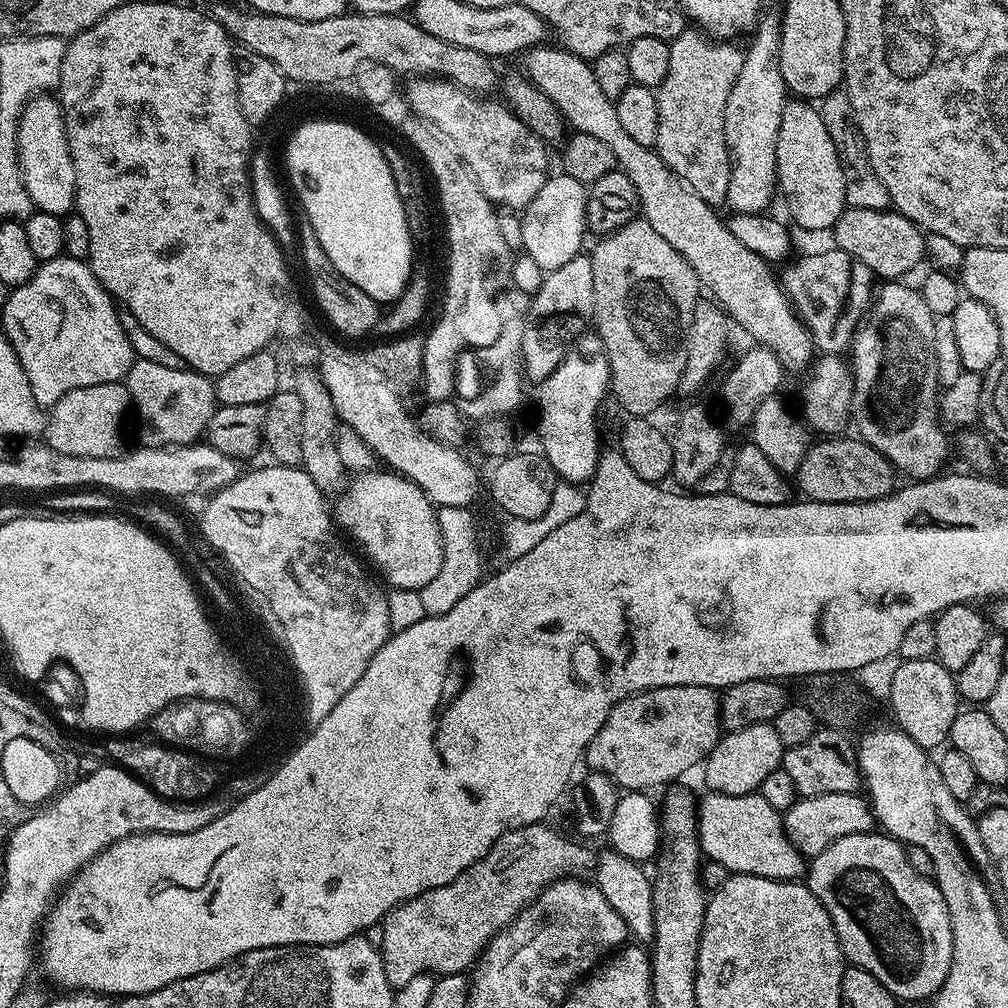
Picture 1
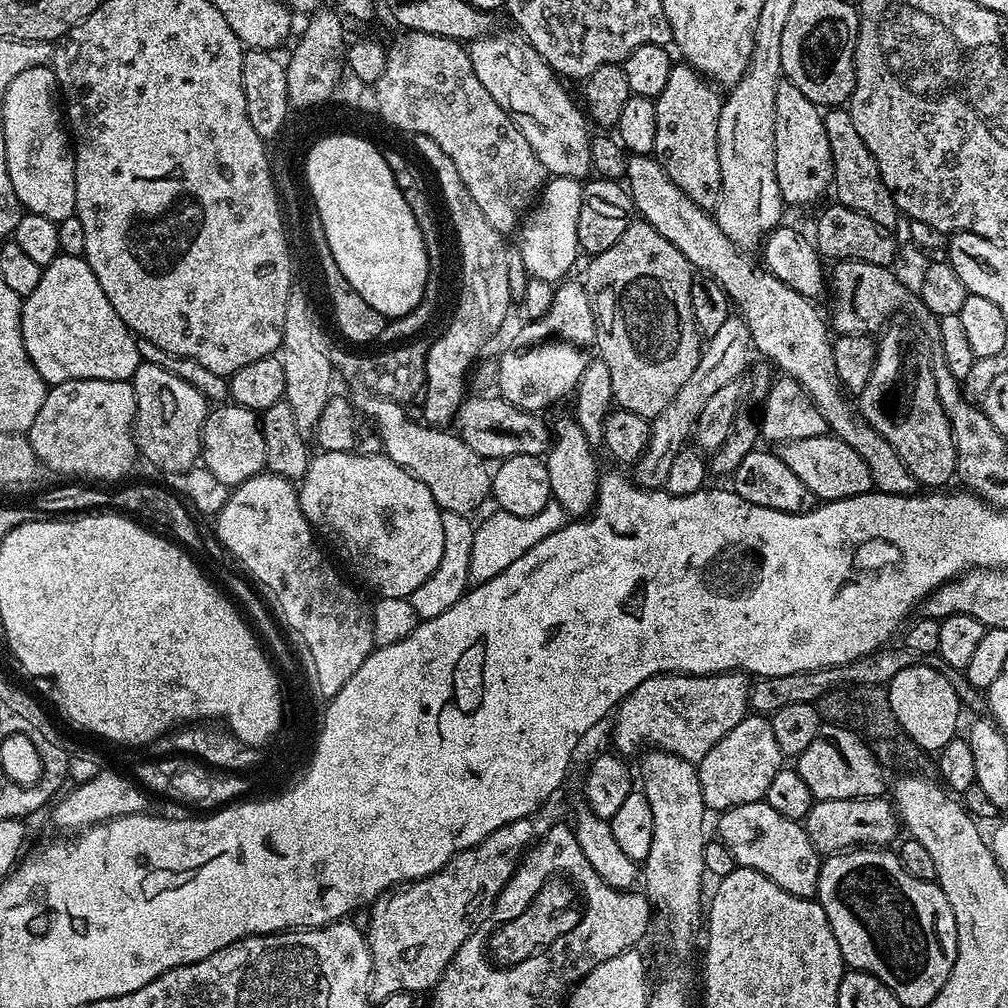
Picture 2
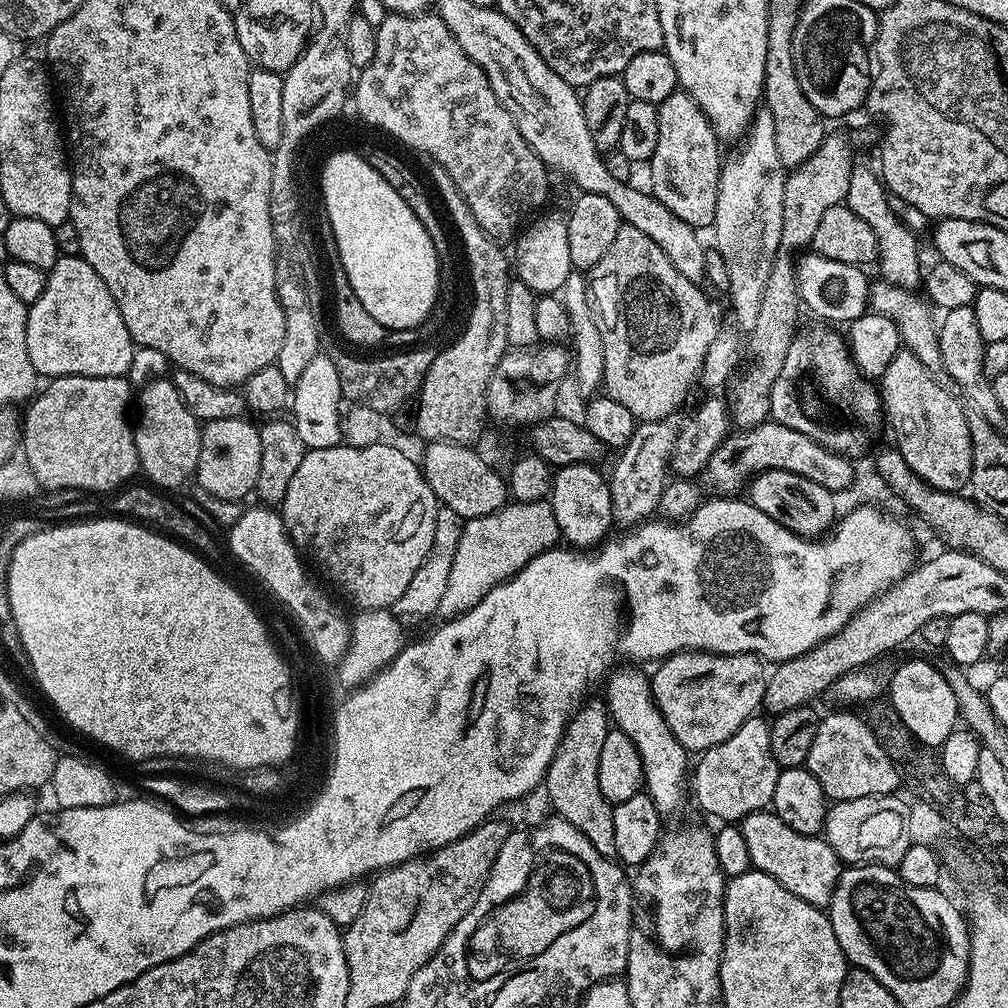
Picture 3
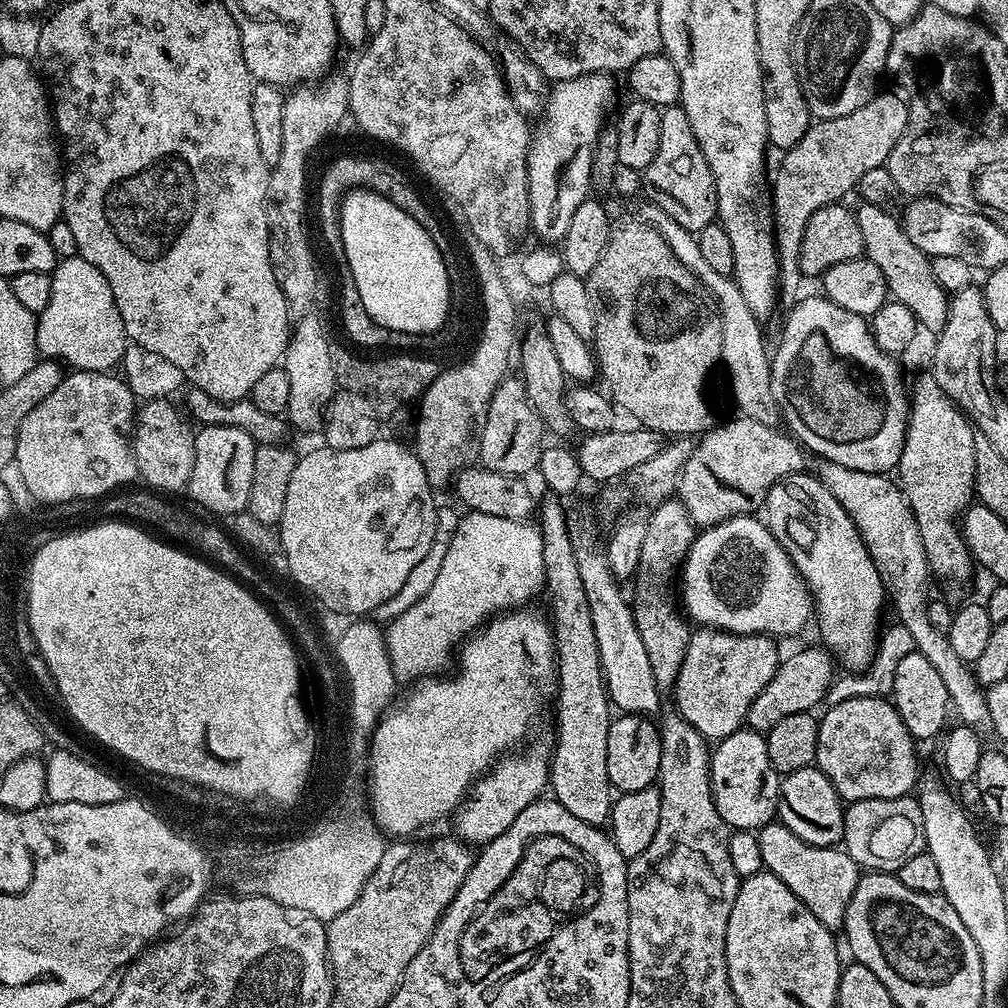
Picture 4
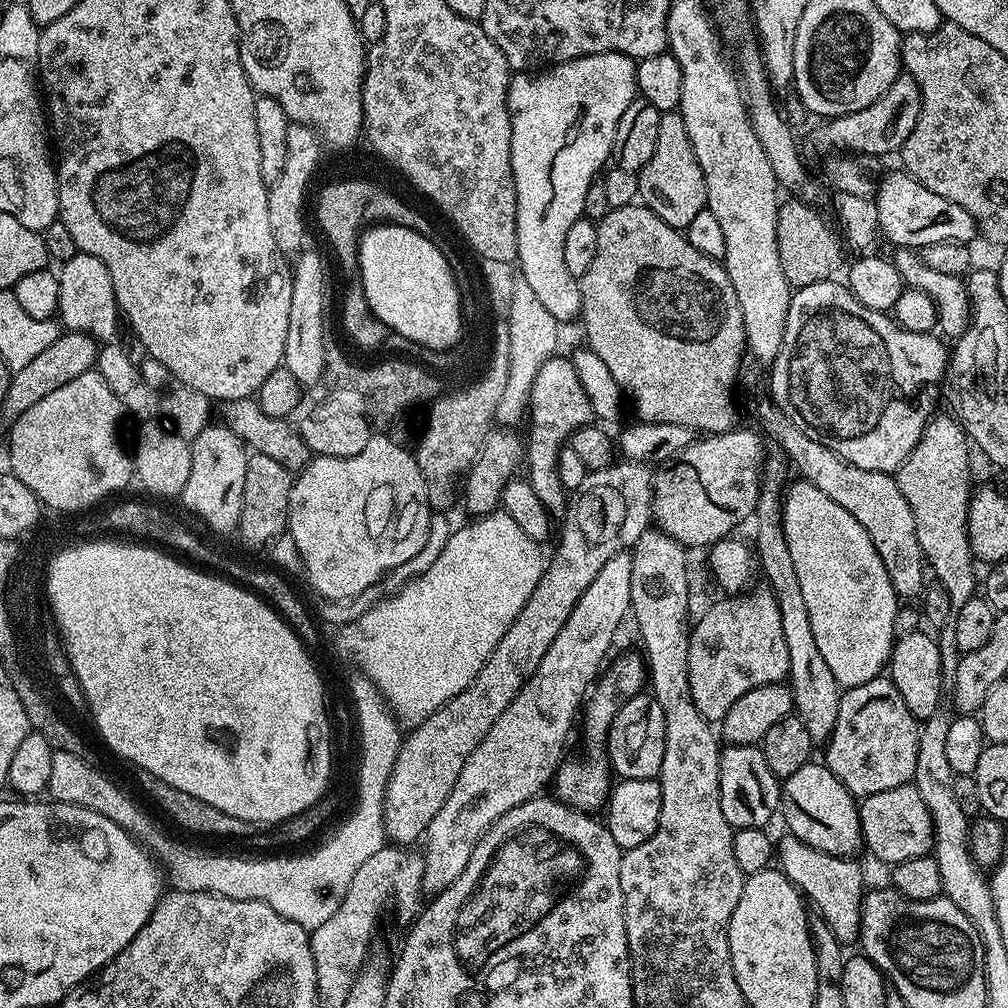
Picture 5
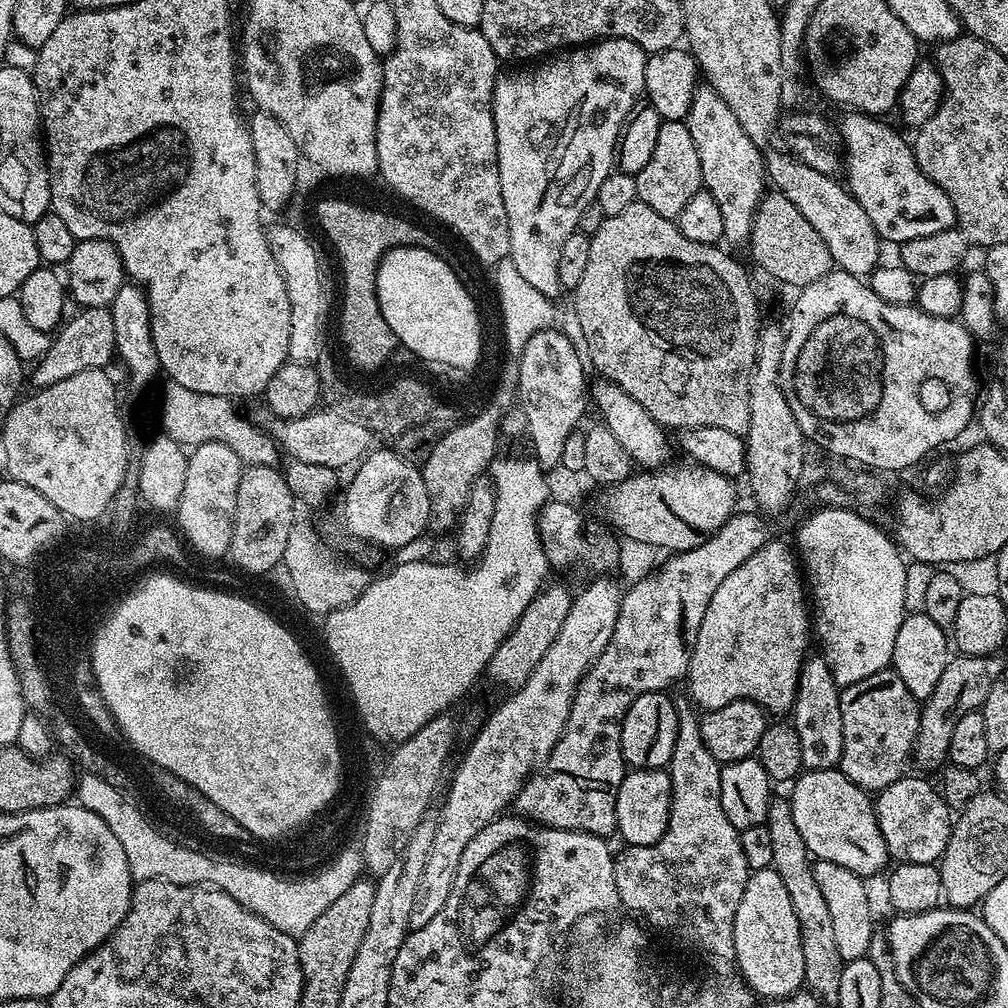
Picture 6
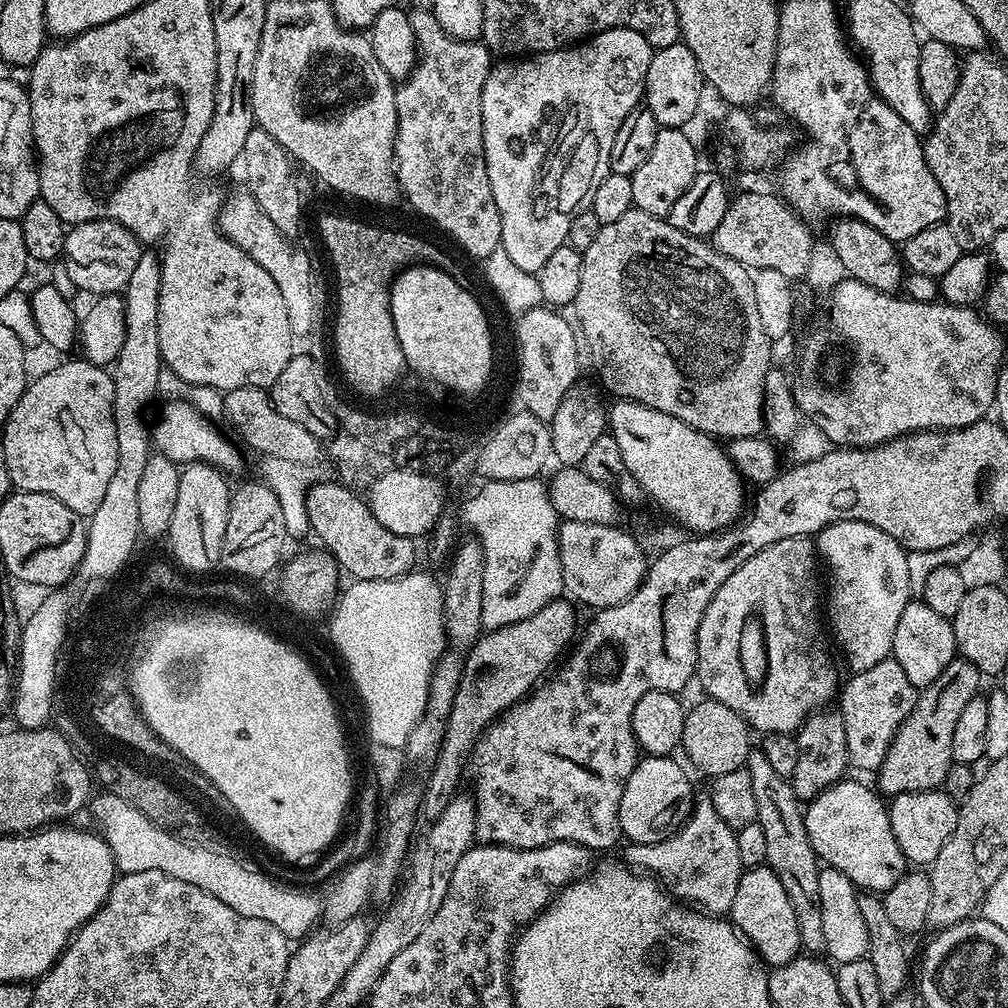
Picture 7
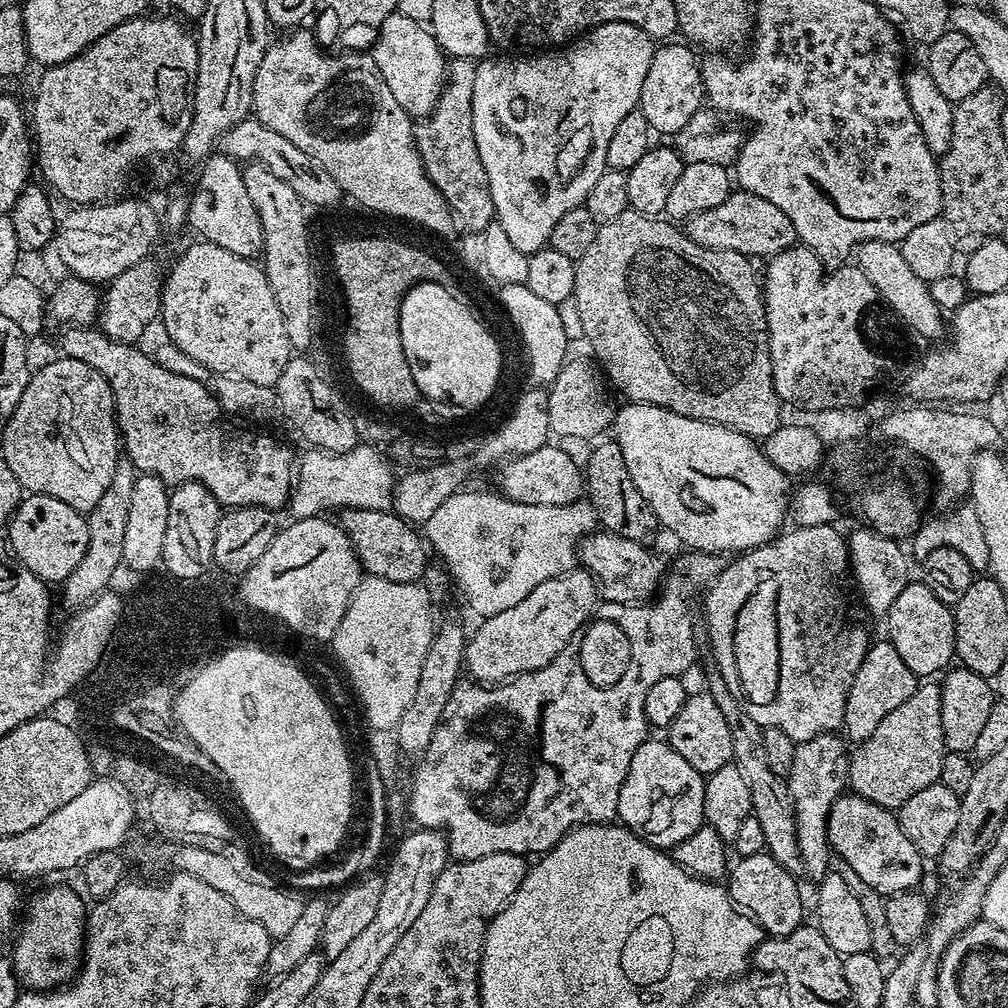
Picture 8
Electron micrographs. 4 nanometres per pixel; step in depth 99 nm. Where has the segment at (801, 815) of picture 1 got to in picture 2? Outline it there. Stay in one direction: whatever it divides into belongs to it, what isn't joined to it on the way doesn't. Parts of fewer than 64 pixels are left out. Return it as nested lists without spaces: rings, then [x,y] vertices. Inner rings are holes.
[[[884,798],[816,800],[802,823],[810,842],[814,842],[821,854],[835,854],[861,846],[888,846],[892,839],[897,839],[896,831],[901,831],[902,824],[895,807],[886,801]]]

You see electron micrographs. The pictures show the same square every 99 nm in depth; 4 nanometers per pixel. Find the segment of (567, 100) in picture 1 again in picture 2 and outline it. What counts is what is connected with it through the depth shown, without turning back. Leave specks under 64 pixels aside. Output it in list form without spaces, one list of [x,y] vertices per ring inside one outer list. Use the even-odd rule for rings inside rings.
[[[651,155],[628,156],[626,187],[632,195],[632,207],[639,219],[654,226],[666,242],[670,242],[683,254],[697,273],[713,276],[726,290],[729,301],[736,304],[738,315],[746,322],[752,335],[752,347],[760,352],[765,361],[771,362],[783,375],[797,380],[804,387],[804,395],[809,396],[818,406],[818,414],[826,422],[828,432],[837,436],[846,446],[851,446],[866,466],[870,466],[870,474],[875,491],[899,496],[911,496],[918,485],[914,474],[902,462],[902,458],[882,438],[879,428],[870,426],[860,413],[857,401],[846,391],[840,382],[838,366],[834,366],[834,340],[830,333],[827,319],[820,317],[816,304],[811,299],[796,293],[759,263],[751,260],[749,253],[730,242],[726,234],[718,226],[715,215],[707,208],[699,208],[666,174],[659,160]]]

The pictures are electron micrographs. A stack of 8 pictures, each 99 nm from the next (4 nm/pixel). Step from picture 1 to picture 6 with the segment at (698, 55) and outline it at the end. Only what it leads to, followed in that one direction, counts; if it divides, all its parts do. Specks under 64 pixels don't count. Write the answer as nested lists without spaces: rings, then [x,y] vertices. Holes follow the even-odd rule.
[[[665,120],[658,130],[658,143],[654,146],[654,155],[642,170],[637,172],[637,201],[650,210],[658,210],[662,218],[675,221],[682,214],[686,202],[694,198],[702,190],[702,162],[698,162],[698,149],[694,146],[694,138],[690,138],[690,130],[683,120]]]

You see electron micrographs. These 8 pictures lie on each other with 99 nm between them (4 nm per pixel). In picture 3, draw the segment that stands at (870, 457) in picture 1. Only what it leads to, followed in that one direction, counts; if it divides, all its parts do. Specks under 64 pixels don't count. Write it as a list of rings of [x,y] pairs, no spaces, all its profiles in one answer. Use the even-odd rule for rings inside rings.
[[[769,422],[728,435],[710,458],[706,476],[716,483],[716,488],[720,491],[717,493],[740,494],[745,491],[753,476],[771,468],[781,468],[790,470],[790,474],[810,478],[810,482],[818,482],[818,486],[830,490],[833,494],[841,494],[840,492],[851,486],[852,479],[856,476],[852,464],[853,461],[849,457],[831,452],[826,446],[814,442],[814,438],[798,430],[790,430],[790,426]]]

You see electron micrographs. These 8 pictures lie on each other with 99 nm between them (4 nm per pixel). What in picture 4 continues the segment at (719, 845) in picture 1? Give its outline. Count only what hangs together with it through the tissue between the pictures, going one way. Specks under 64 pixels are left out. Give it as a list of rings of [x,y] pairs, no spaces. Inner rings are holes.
[[[779,822],[765,824],[758,832],[758,850],[762,850],[762,862],[765,869],[786,882],[788,889],[798,897],[822,922],[822,926],[833,930],[840,930],[844,927],[846,918],[846,906],[850,906],[850,898],[858,886],[862,869],[860,865],[850,858],[843,847],[814,846],[810,842],[802,842],[798,834],[794,834]]]

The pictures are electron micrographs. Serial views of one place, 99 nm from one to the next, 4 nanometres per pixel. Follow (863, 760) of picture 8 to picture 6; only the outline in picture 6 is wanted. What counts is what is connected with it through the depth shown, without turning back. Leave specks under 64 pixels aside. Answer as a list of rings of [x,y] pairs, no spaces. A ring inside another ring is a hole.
[[[956,654],[949,659],[946,670],[942,670],[942,678],[938,678],[938,686],[934,686],[934,694],[923,701],[920,710],[920,729],[916,735],[914,764],[920,768],[936,768],[948,760],[950,737],[954,735],[954,726],[958,726],[958,718],[962,714],[979,710],[986,702],[986,694],[990,694],[990,686],[1001,679],[1000,671],[1004,664],[999,655],[966,656]]]

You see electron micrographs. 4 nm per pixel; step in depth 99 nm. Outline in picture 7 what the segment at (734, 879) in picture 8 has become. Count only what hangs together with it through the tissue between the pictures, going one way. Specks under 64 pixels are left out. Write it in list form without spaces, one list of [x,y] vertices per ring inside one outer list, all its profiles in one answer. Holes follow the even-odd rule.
[[[767,866],[749,868],[738,882],[730,913],[731,923],[735,924],[751,947],[755,948],[760,959],[768,966],[779,966],[790,962],[801,951],[798,934],[798,918],[794,918],[794,906],[778,882],[778,874]]]

